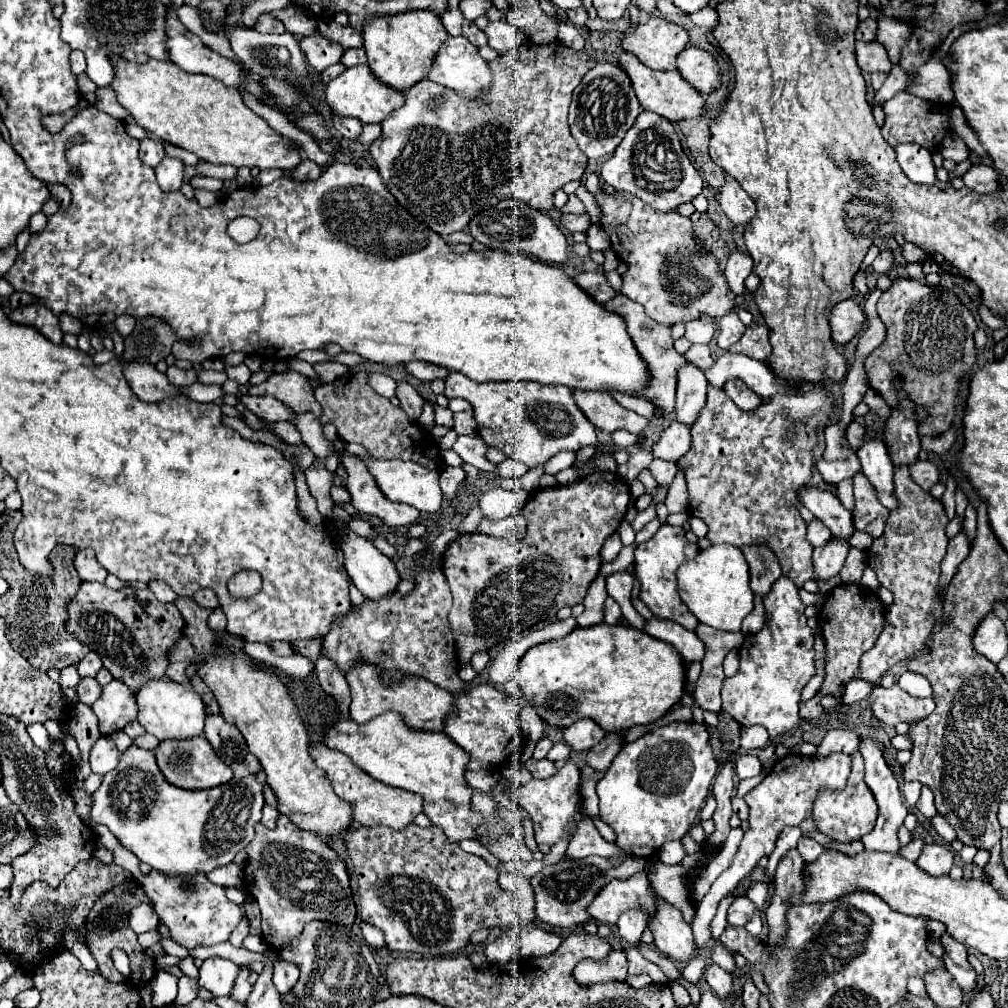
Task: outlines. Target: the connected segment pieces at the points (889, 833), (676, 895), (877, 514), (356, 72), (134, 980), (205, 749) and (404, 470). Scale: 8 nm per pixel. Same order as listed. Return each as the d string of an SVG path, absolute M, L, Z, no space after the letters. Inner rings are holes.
M860 735L858 751L860 751L862 757L864 757L864 781L866 781L866 785L870 787L870 791L874 793L874 797L876 797L876 801L878 801L878 807L880 807L880 813L878 813L878 821L876 821L874 831L868 833L866 837L862 837L864 849L868 849L868 851L898 853L900 841L898 841L898 837L896 837L896 831L898 831L898 827L904 823L904 817L908 815L908 809L906 809L906 805L904 805L904 801L902 801L902 797L900 797L900 791L898 791L898 783L896 783L896 779L894 779L890 767L886 765L880 747L878 747L870 737Z
M654 863L654 869L650 869L650 883L652 889L670 905L674 905L678 911L682 911L682 919L692 925L696 917L696 909L688 901L688 889L686 889L686 877L688 871L682 865L664 865Z
M860 471L854 479L854 529L864 531L870 537L880 537L886 525L890 511L878 501L874 487L870 485L866 475Z
M358 65L358 67L348 67L342 75L338 75L336 79L326 83L326 87L324 87L324 101L328 103L328 107L332 109L334 115L356 117L362 123L380 123L392 111L402 107L404 93L398 93L398 91L390 89L388 85L380 83L372 75L368 65Z
M130 879L130 881L124 881L122 885L114 887L112 891L108 891L106 895L102 895L96 901L96 905L92 907L90 915L88 915L88 921L86 921L86 927L88 927L88 949L90 949L92 957L98 963L102 977L110 979L112 983L124 983L124 977L116 971L116 967L112 965L112 959L110 959L110 951L114 947L124 949L128 953L128 957L130 957L130 967L132 967L130 983L132 985L142 985L142 981L144 981L144 953L142 953L142 947L140 947L140 943L136 939L136 933L132 931L132 927L128 923L130 909L140 905L140 903L150 903L150 899L146 897L146 893L140 887L140 883L134 883Z
M190 737L186 741L162 741L156 749L156 763L166 777L166 781L174 787L198 791L198 789L212 789L218 785L224 785L232 779L232 769L220 761L220 757L214 753L212 745L202 737Z
M362 457L366 467L370 469L370 475L374 475L374 481L378 483L380 491L394 503L406 503L416 507L418 511L434 513L440 509L442 503L442 491L438 487L438 471L428 471L418 463L400 461L400 459L366 459Z

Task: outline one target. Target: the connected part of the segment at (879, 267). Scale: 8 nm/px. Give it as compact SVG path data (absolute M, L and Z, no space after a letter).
M882 249L880 255L878 255L878 257L874 259L874 263L872 263L872 269L874 269L876 273L888 273L888 271L892 269L892 263L894 263L892 253L886 251L886 249Z

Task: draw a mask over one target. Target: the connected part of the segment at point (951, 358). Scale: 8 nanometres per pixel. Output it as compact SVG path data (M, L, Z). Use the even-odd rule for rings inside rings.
M902 277L894 279L880 295L876 309L886 325L886 339L866 359L868 383L892 407L898 403L896 389L892 385L894 375L898 375L910 401L928 411L928 417L918 427L920 437L938 437L950 429L960 379L972 375L970 371L976 361L976 317L952 291Z

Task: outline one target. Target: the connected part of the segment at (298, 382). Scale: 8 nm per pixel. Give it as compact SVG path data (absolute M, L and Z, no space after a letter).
M296 371L270 375L260 385L250 385L248 393L250 395L272 395L278 401L282 401L292 413L314 413L318 417L322 413L322 407L314 399L314 387L310 385L308 377Z

